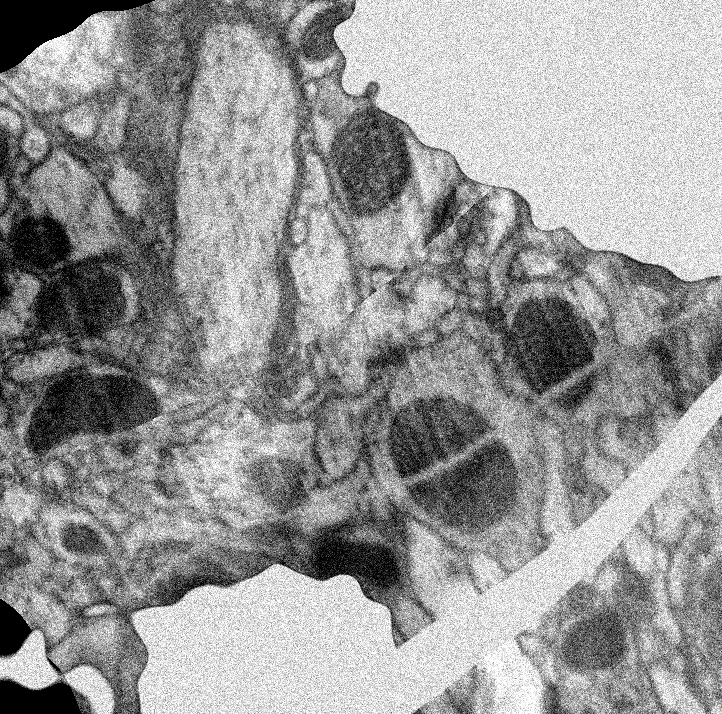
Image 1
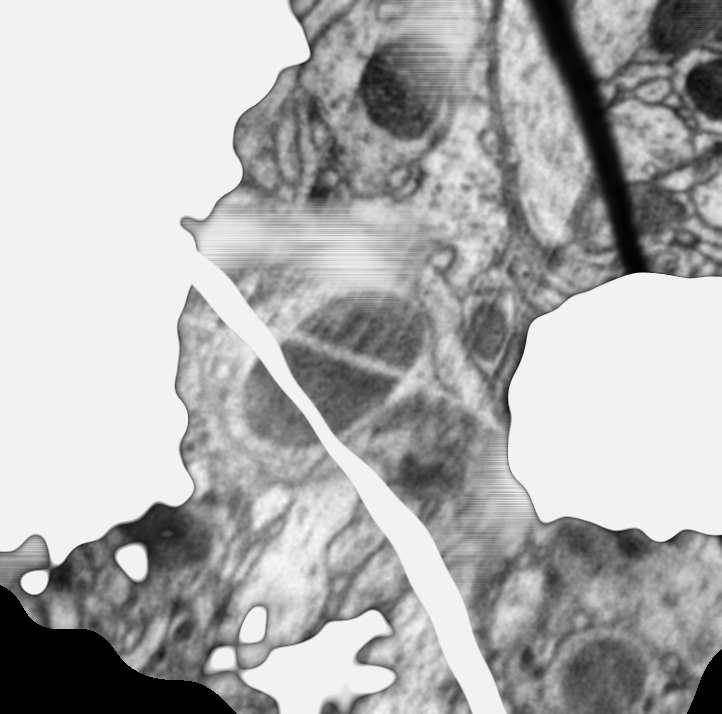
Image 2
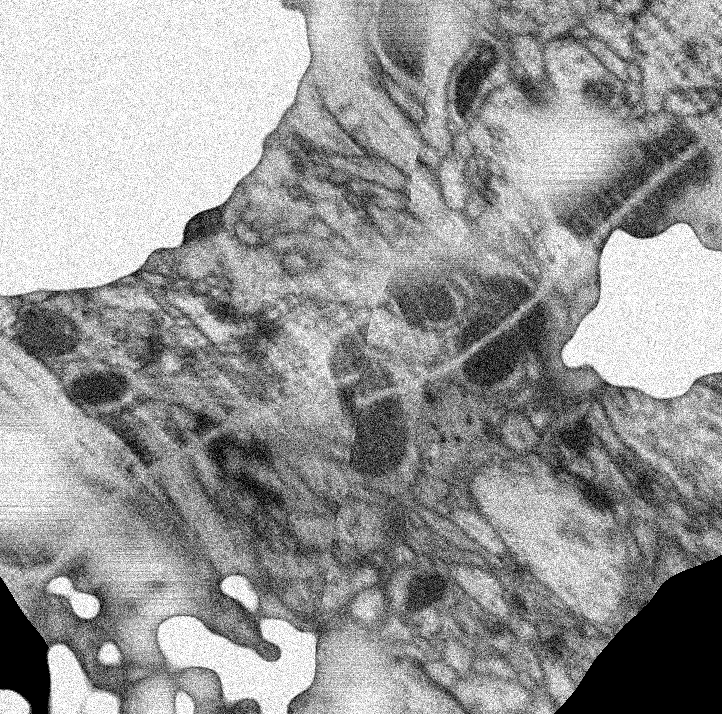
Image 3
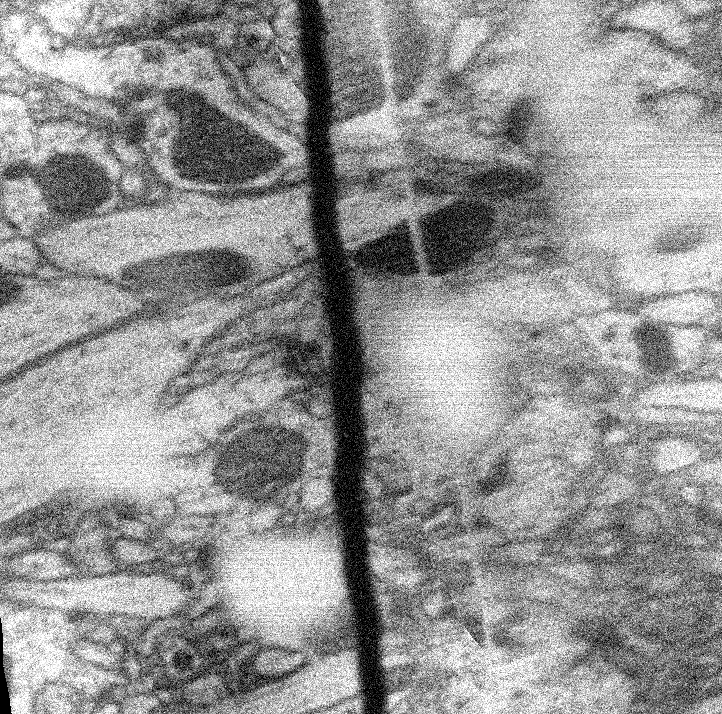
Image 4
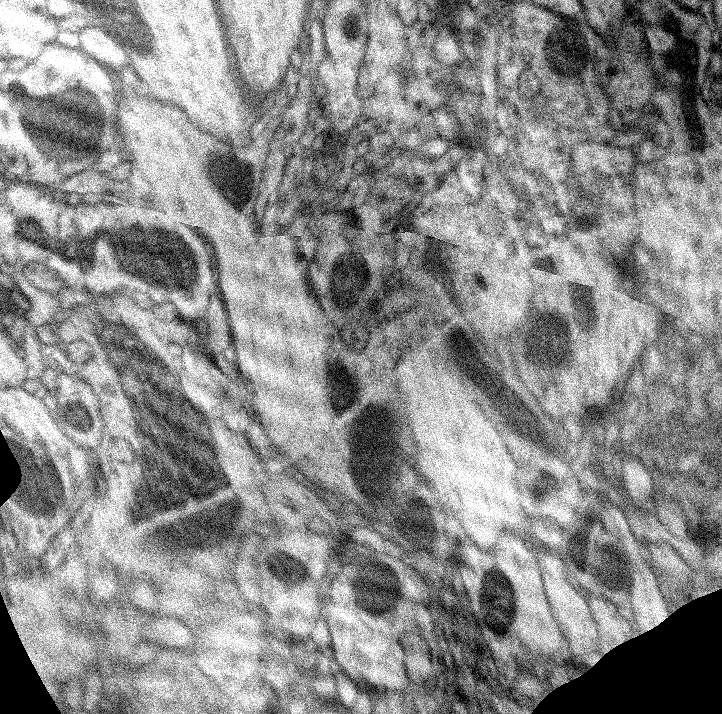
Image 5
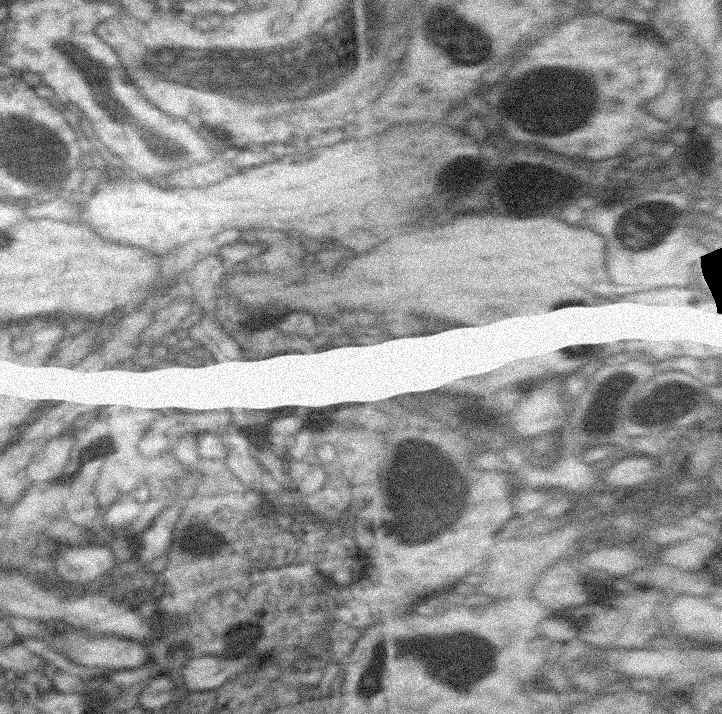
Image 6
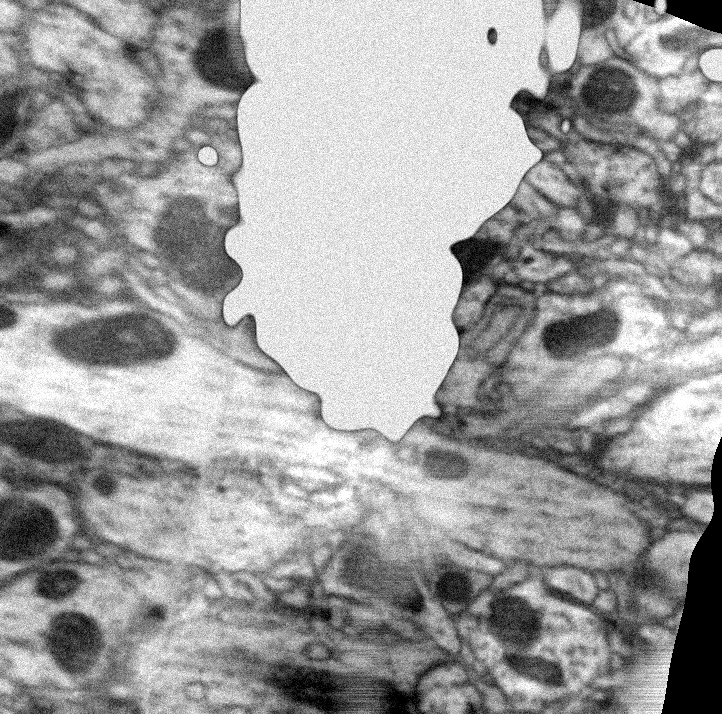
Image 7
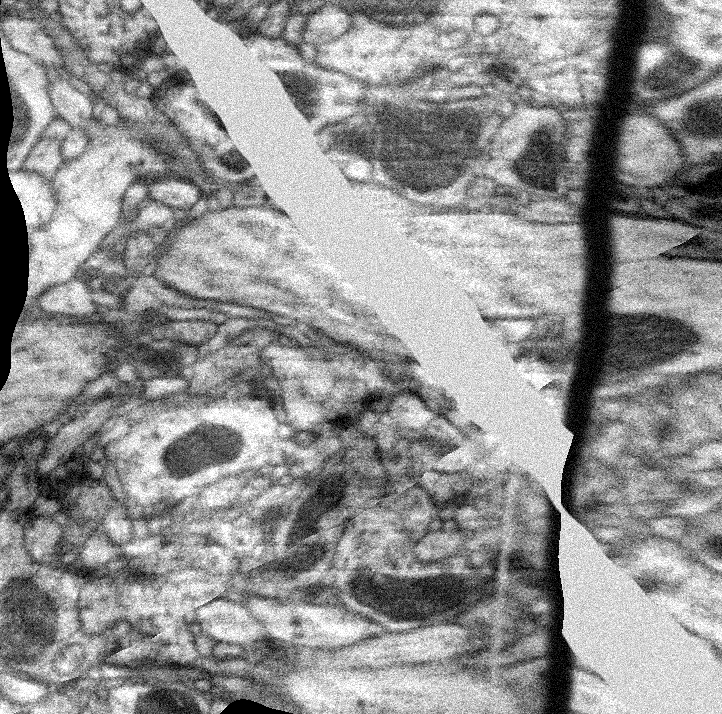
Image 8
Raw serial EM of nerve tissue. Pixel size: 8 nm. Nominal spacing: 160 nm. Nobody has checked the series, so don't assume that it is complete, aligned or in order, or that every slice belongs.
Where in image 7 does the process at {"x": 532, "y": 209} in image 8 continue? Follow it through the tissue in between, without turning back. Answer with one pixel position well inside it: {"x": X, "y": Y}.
{"x": 312, "y": 478}

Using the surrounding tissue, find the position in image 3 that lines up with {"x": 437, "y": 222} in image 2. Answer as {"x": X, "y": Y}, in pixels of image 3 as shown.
{"x": 304, "y": 239}

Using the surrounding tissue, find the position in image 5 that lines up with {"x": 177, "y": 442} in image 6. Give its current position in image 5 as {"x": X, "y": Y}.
{"x": 380, "y": 116}

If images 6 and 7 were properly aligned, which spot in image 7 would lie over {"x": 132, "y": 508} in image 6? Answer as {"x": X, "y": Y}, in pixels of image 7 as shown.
{"x": 512, "y": 300}

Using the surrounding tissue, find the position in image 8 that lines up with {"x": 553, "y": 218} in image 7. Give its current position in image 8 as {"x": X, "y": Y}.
{"x": 249, "y": 552}

